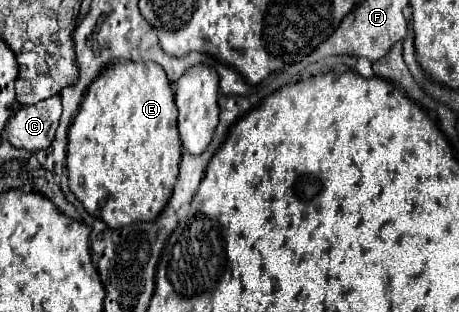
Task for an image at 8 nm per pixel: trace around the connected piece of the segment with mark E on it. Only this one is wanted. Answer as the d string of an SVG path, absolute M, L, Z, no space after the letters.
M131 60L107 66L89 86L85 100L81 104L81 110L69 128L67 176L69 176L69 188L77 196L77 200L85 206L85 210L91 216L101 218L109 228L123 228L123 226L133 224L133 222L151 222L161 214L161 210L165 208L167 200L173 194L173 186L175 186L177 174L179 174L179 160L181 160L181 142L179 142L179 132L177 132L177 108L175 108L175 96L171 90L171 82L167 80L165 70L157 62L131 62Z

